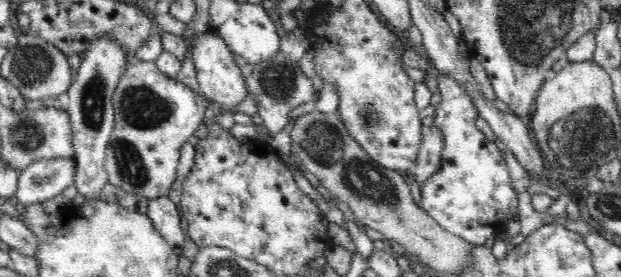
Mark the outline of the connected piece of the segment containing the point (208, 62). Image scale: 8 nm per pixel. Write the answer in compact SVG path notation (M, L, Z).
M204 34L193 50L198 82L200 89L208 98L208 101L218 106L222 112L235 114L241 109L246 98L249 96L247 79L242 75L238 64L234 61L230 47L214 35Z

